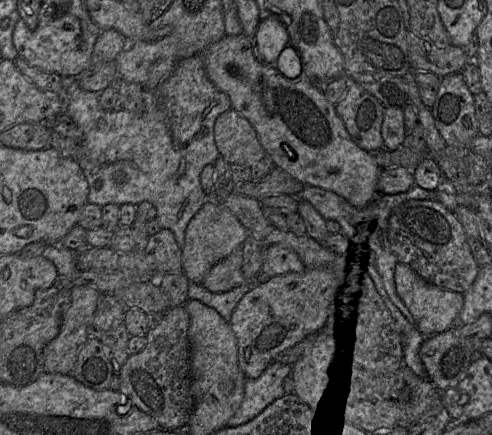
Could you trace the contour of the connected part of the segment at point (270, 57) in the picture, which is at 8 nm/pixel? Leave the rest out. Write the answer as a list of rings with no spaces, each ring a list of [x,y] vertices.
[[[275,14],[259,22],[253,38],[257,55],[268,64],[274,64],[289,43],[287,28]]]

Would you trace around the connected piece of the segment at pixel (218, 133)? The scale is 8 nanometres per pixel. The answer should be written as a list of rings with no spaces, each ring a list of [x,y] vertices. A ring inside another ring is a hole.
[[[233,108],[217,117],[213,132],[216,147],[229,164],[250,167],[266,155],[250,122]]]

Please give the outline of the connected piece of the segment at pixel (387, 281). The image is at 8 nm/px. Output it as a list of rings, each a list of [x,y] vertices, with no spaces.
[[[305,185],[305,187],[299,191],[295,197],[298,200],[306,200],[310,202],[325,220],[335,220],[338,222],[341,227],[340,232],[349,238],[353,247],[364,247],[372,252],[374,256],[372,270],[374,270],[379,276],[382,286],[393,304],[401,311],[409,323],[415,325],[413,315],[396,291],[394,272],[398,262],[389,249],[388,229],[395,211],[401,205],[412,201],[436,201],[435,191],[428,191],[415,185],[411,190],[405,193],[390,197],[379,197],[363,209],[358,209],[352,206],[346,199],[335,192],[317,186]]]

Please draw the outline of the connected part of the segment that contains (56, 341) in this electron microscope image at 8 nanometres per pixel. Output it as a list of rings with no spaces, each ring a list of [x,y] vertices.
[[[75,286],[71,290],[70,306],[63,315],[59,334],[43,349],[46,372],[71,375],[78,353],[88,339],[87,327],[92,320],[100,292],[89,286]]]

